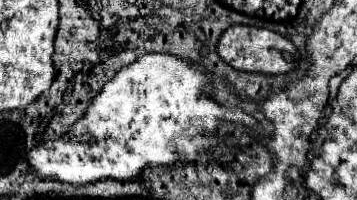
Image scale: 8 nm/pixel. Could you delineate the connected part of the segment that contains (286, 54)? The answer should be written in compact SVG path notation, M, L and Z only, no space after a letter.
M232 25L224 31L218 43L218 55L232 65L234 69L240 71L250 71L250 73L286 73L296 67L298 51L294 49L292 41L276 31L262 29L262 27L250 27L250 25Z

